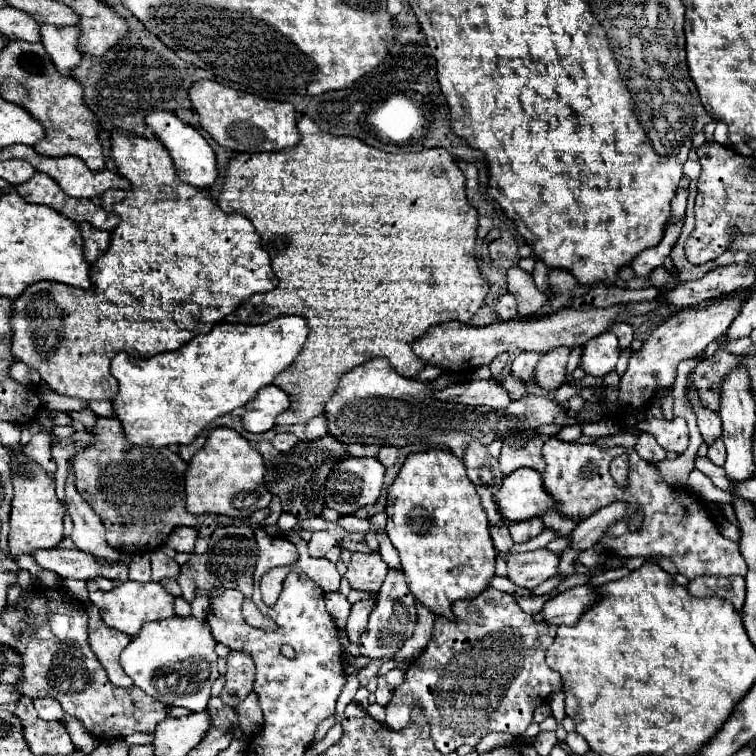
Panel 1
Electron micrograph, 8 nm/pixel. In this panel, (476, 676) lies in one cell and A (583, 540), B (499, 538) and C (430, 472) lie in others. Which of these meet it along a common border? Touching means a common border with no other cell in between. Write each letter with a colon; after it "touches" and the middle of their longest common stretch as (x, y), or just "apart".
A: apart
B: apart
C: touches (460, 599)

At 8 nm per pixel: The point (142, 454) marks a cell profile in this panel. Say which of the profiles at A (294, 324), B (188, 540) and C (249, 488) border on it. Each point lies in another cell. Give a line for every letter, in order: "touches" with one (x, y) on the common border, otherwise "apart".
A: touches (129, 442)
B: touches (186, 526)
C: touches (185, 495)

